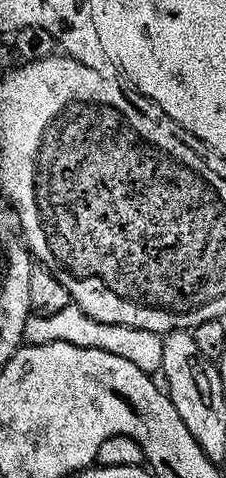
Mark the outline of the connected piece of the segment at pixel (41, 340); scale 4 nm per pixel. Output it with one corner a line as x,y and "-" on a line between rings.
75,304
66,308
66,312
58,312
58,316
33,316
26,324
24,346
45,346
59,342
110,352
110,356
122,356
122,360
130,360
130,364
135,364
137,368
142,368
142,372
153,376
159,375
164,369
164,338
161,335
138,328
102,324
86,316
86,312
82,312

